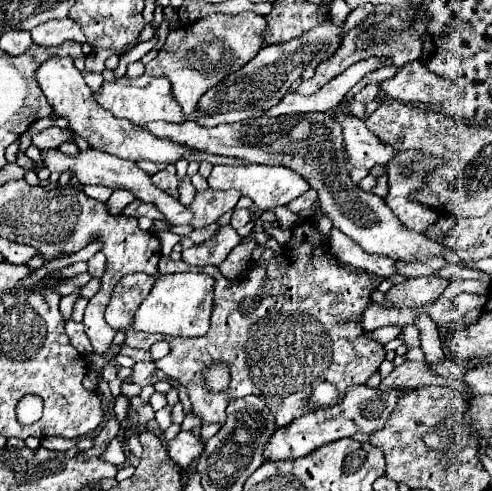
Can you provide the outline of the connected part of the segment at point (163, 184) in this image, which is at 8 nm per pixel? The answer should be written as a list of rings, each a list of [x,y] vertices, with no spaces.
[[[170,163],[166,165],[166,169],[154,173],[152,177],[152,183],[162,189],[162,191],[168,191],[168,189],[178,189],[178,177],[176,177],[176,167]]]

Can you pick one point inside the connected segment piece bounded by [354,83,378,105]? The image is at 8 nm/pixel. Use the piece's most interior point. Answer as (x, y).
(369, 92)

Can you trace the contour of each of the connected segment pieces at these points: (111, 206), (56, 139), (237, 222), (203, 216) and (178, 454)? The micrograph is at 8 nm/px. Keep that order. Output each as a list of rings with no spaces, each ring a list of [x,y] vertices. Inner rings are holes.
[[[118,189],[118,191],[114,191],[112,195],[110,195],[110,199],[106,201],[106,207],[108,207],[108,213],[112,213],[112,215],[118,215],[130,201],[132,201],[134,197],[132,197],[132,193],[126,193],[126,191],[122,191],[122,189]]]
[[[48,127],[32,137],[32,143],[38,149],[58,149],[62,143],[74,143],[74,133],[70,129],[60,127]]]
[[[234,209],[234,215],[232,215],[232,227],[238,231],[242,229],[246,223],[250,221],[250,211],[248,209]]]
[[[228,189],[228,191],[202,191],[196,193],[194,203],[190,205],[194,217],[192,217],[192,227],[200,229],[200,227],[208,227],[212,223],[218,221],[218,217],[222,217],[226,211],[234,209],[234,205],[238,203],[240,193],[236,189]]]
[[[180,431],[170,443],[168,443],[168,457],[180,465],[182,469],[188,467],[194,459],[200,457],[204,445],[200,439],[196,439],[190,431]]]

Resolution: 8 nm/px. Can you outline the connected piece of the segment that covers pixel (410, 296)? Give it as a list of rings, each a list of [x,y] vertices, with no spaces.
[[[438,277],[408,279],[400,285],[394,285],[386,293],[386,303],[396,309],[404,309],[404,307],[418,309],[436,301],[448,285],[450,285],[448,279],[438,279]]]

